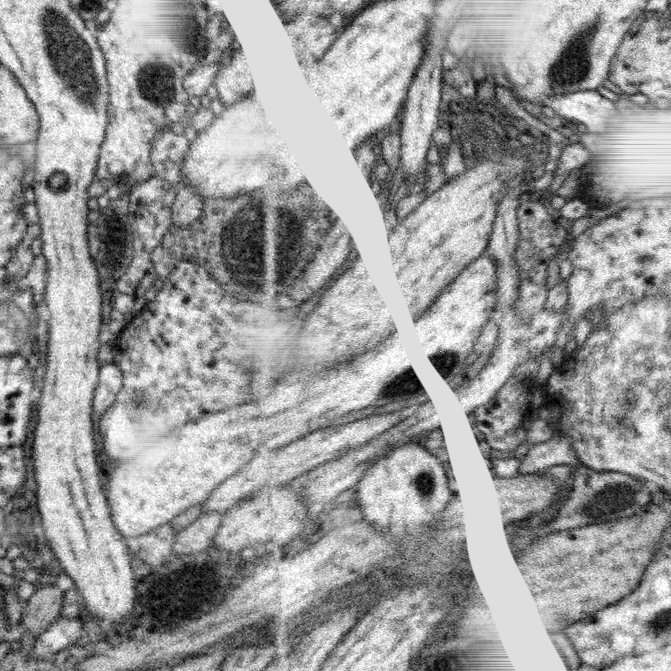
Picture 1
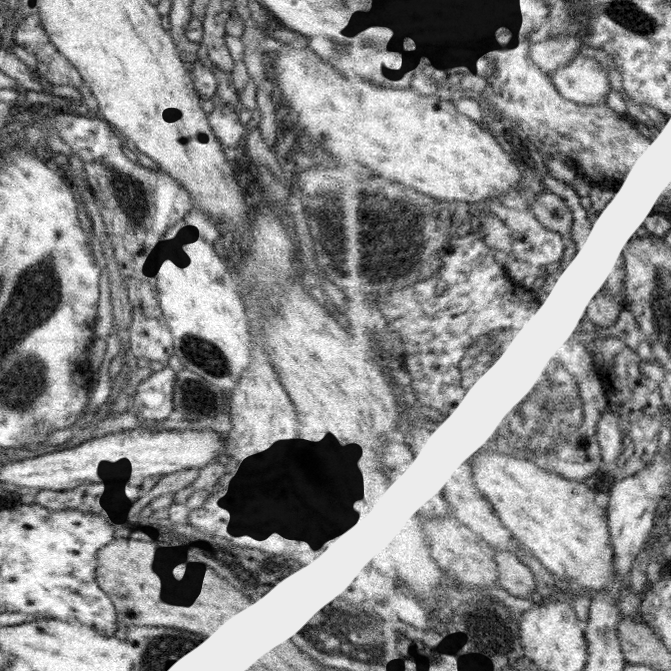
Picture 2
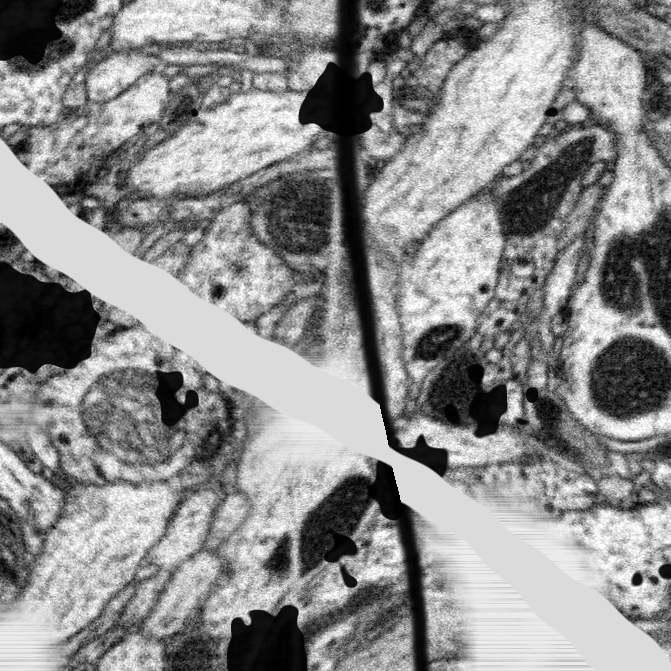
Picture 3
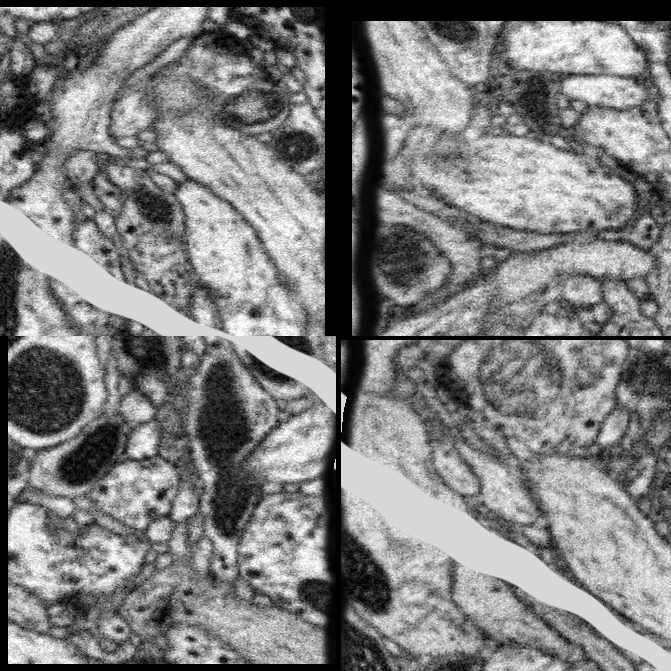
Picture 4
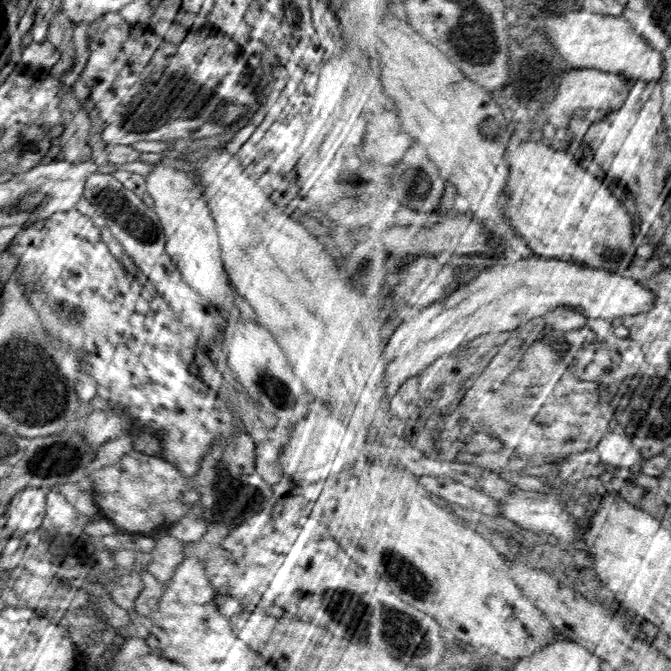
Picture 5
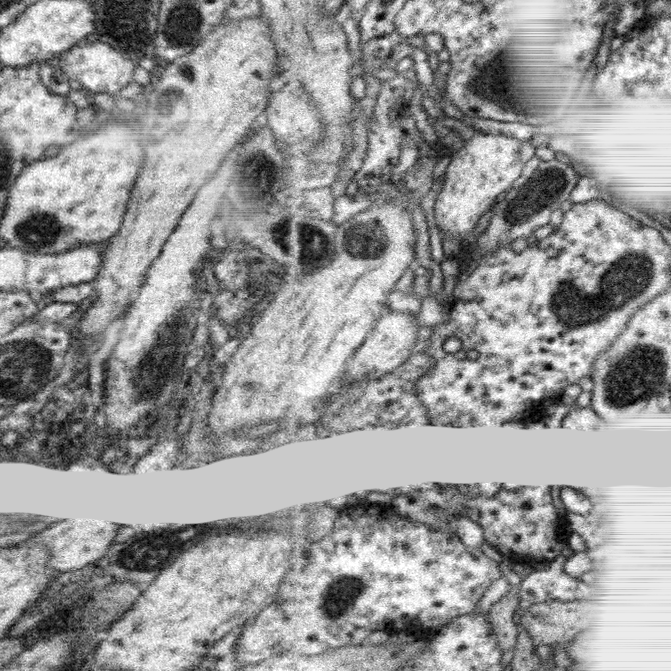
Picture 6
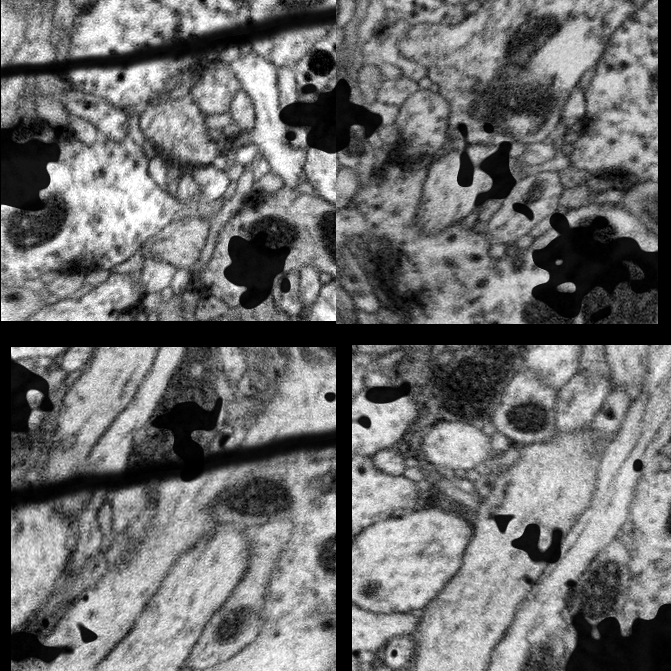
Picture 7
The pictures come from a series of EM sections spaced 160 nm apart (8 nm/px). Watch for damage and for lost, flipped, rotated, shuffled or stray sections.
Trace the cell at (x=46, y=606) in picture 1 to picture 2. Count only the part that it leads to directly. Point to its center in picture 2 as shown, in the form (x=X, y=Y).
(x=642, y=645)

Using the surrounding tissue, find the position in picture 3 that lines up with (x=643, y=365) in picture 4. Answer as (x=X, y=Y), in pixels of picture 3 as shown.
(x=6, y=400)

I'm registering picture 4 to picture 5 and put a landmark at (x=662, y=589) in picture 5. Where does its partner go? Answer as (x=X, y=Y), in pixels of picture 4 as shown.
(x=645, y=582)

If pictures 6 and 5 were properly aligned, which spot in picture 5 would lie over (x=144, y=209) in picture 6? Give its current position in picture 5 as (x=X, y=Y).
(x=526, y=236)

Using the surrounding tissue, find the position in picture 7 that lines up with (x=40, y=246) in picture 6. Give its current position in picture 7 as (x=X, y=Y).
(x=383, y=598)

